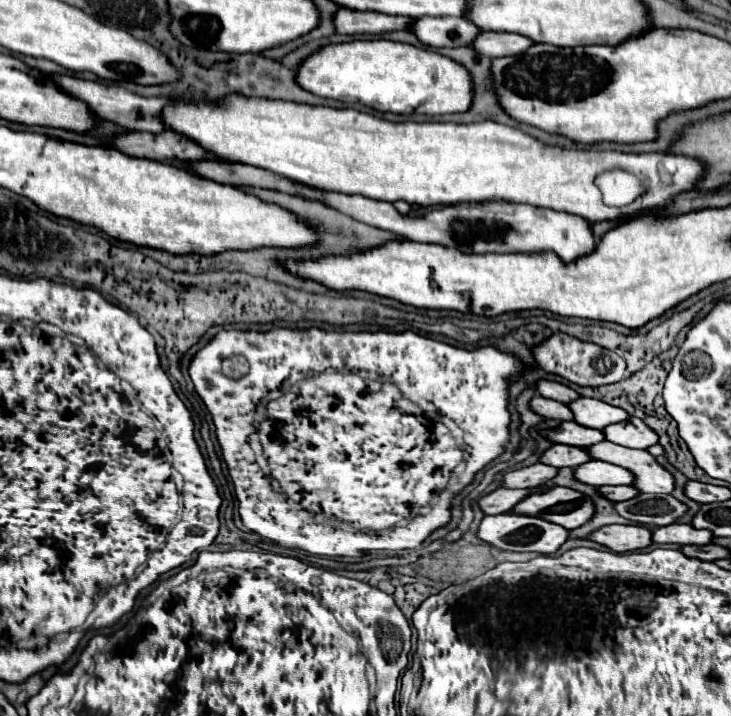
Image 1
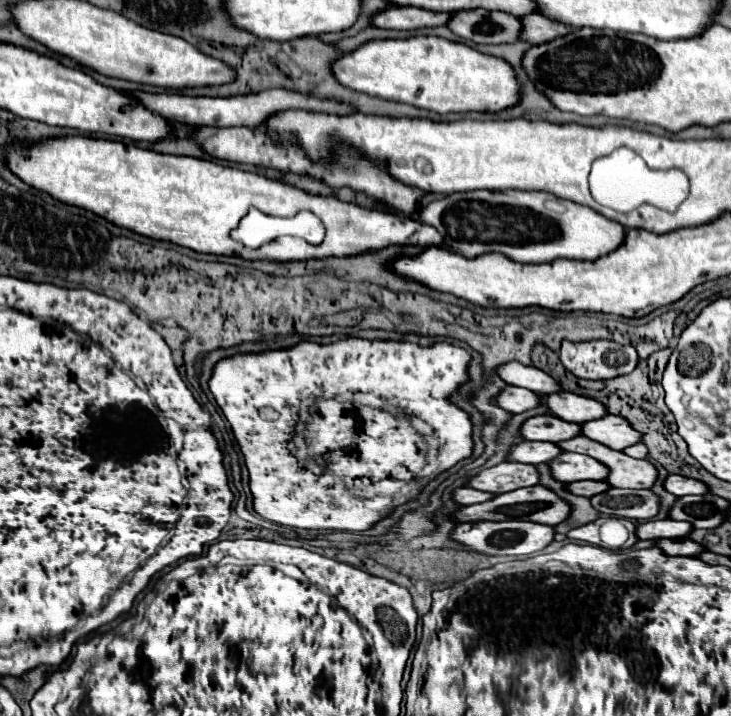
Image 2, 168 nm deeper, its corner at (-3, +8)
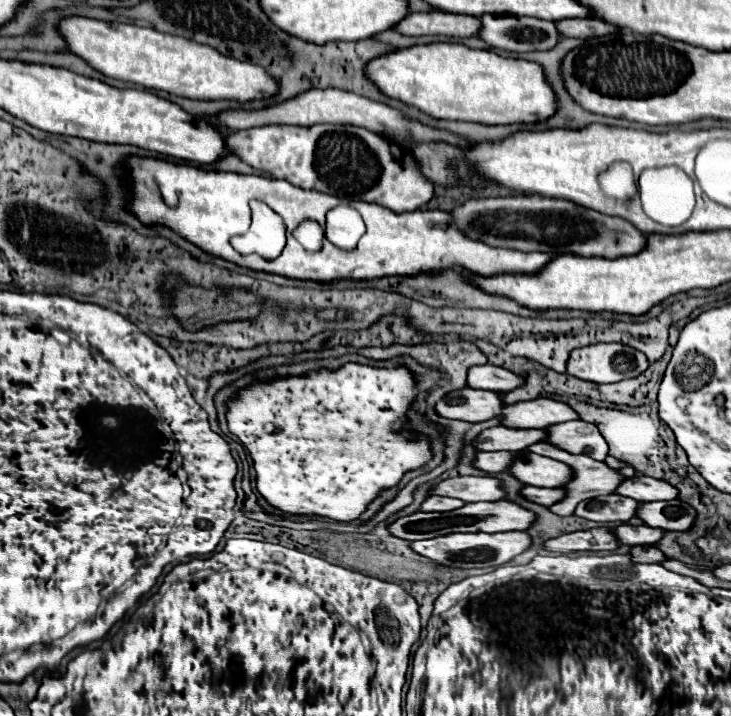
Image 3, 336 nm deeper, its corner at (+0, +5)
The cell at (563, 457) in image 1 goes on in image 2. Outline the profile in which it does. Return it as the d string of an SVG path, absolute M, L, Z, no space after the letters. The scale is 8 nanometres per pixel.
M523 441L521 445L511 449L509 459L511 461L521 461L521 463L531 463L531 465L539 465L539 463L549 463L555 457L559 457L559 453L563 453L563 449L559 449L555 443L545 443L545 441Z

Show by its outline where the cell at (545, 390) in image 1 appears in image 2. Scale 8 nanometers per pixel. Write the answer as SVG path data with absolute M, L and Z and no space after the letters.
M511 361L511 363L505 363L499 367L499 375L503 381L507 381L509 385L515 385L515 387L525 387L525 389L531 389L535 393L555 393L555 391L561 391L561 385L559 381L555 381L551 375L543 373L541 369L537 367L525 367L517 361Z

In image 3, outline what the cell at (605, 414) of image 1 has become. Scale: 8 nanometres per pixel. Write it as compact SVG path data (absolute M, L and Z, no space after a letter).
M536 398L526 402L516 402L504 406L500 416L500 424L506 428L516 430L530 430L530 428L548 428L552 424L578 420L578 414L562 402L550 398Z

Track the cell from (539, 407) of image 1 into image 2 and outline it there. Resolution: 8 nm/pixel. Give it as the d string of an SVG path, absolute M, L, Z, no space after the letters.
M507 387L497 399L497 405L511 413L523 413L523 411L535 409L539 407L539 403L541 403L541 397L523 387Z

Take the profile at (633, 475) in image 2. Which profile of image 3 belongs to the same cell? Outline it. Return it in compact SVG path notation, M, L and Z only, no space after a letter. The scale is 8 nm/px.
M536 442L528 448L528 452L536 452L540 456L548 456L552 460L562 460L564 464L570 464L572 466L572 480L568 484L564 484L562 488L566 490L566 496L564 500L556 502L554 506L550 506L550 512L554 512L556 516L570 516L574 512L574 508L582 502L582 500L592 500L596 496L602 496L602 494L612 494L616 490L616 486L624 480L616 470L608 468L604 462L596 462L592 460L590 456L586 454L568 454L568 452L562 452L558 448L552 448L550 444L544 444L544 442Z

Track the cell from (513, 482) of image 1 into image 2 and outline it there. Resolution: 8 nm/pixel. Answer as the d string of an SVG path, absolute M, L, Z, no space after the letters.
M505 461L491 469L481 471L471 479L469 487L491 491L491 493L507 493L521 487L531 487L539 483L539 471L535 465L523 465L517 461Z

